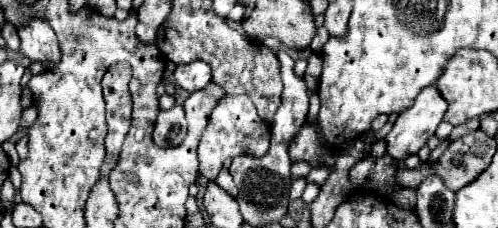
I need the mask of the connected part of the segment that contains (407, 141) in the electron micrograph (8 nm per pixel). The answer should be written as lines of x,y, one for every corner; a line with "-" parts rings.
431,84
417,96
415,104
409,110
399,114
391,132
385,136
387,154
397,162
399,168
407,156
417,154
419,148
423,148
435,134
439,122
445,116
445,110
447,102

